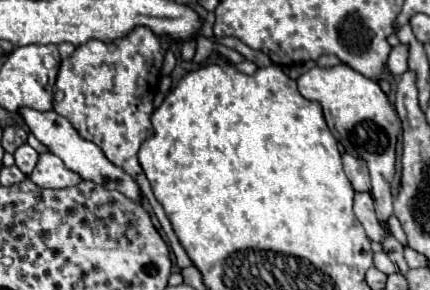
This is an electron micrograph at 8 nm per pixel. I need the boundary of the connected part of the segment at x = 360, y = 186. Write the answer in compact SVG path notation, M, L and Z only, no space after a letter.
M343 154L343 170L349 178L349 182L353 184L355 192L369 192L371 190L371 180L369 180L369 172L367 172L367 164L363 164L363 160L353 158L351 154Z

